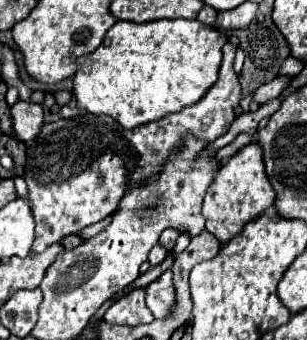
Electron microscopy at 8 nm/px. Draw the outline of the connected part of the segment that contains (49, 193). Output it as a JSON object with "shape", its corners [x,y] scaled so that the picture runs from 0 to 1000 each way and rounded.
{"shape":[[[726,132],[713,232],[642,309],[537,338],[505,362],[401,379],[368,344],[296,332],[147,362],[127,403],[114,403],[88,432],[88,485],[75,515],[94,556],[88,591],[114,644],[107,738],[134,744],[205,697],[257,685],[283,662],[362,632],[407,562],[511,509],[550,450],[583,438],[590,397],[629,391],[681,421],[720,403],[759,362],[759,321],[785,297],[785,256],[759,215],[765,150],[765,132]]]}

